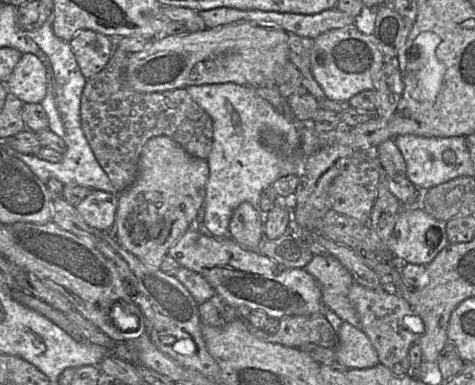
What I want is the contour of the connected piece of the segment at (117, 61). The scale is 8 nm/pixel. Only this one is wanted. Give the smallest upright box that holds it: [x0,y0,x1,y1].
[80,47,213,193]

